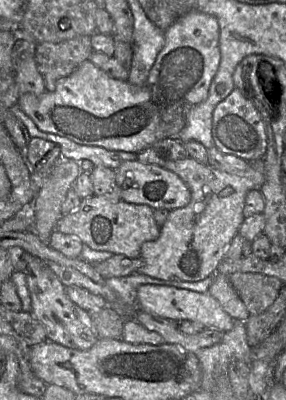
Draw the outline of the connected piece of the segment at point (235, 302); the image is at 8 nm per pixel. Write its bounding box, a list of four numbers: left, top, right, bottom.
[209,273,251,322]

